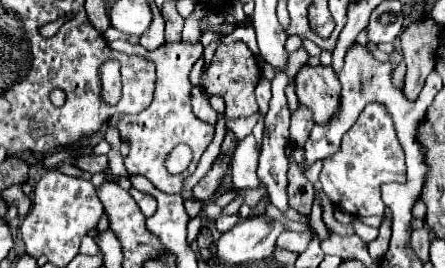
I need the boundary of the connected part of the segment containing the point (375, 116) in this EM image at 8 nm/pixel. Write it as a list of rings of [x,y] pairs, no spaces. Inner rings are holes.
[[[369,102],[359,114],[357,124],[353,124],[353,128],[343,136],[341,150],[335,156],[323,160],[323,170],[319,176],[323,184],[323,192],[331,198],[335,206],[341,206],[353,216],[383,216],[385,204],[381,200],[379,186],[385,182],[405,182],[404,156],[395,126],[393,126],[393,118],[387,112],[385,104]],[[359,162],[381,162],[381,168],[379,172],[371,170],[369,174],[367,170],[359,170]]]

